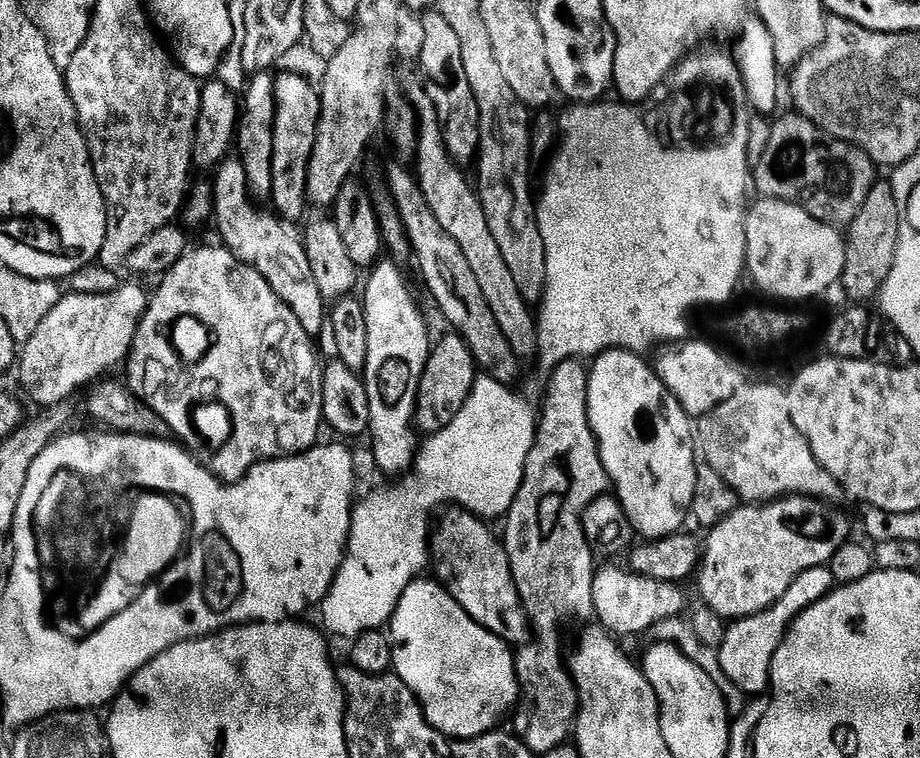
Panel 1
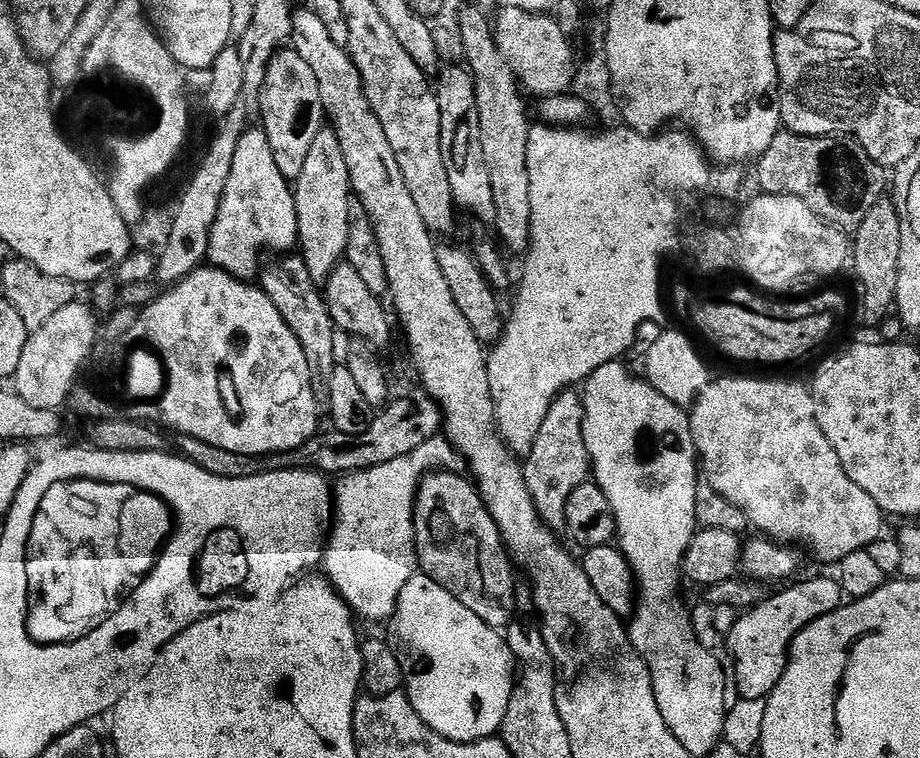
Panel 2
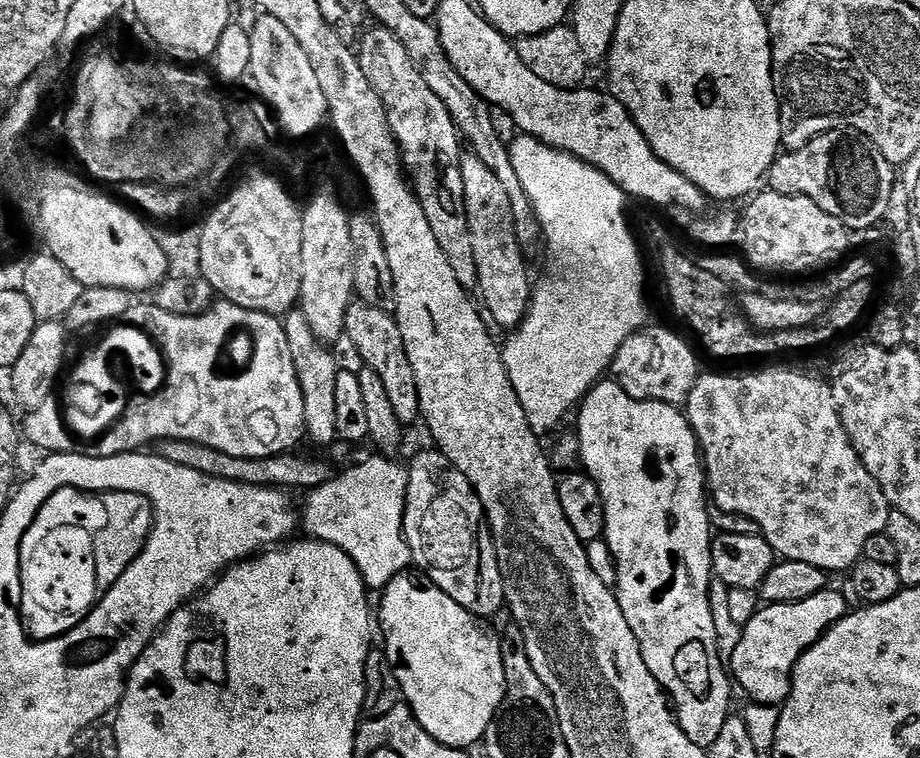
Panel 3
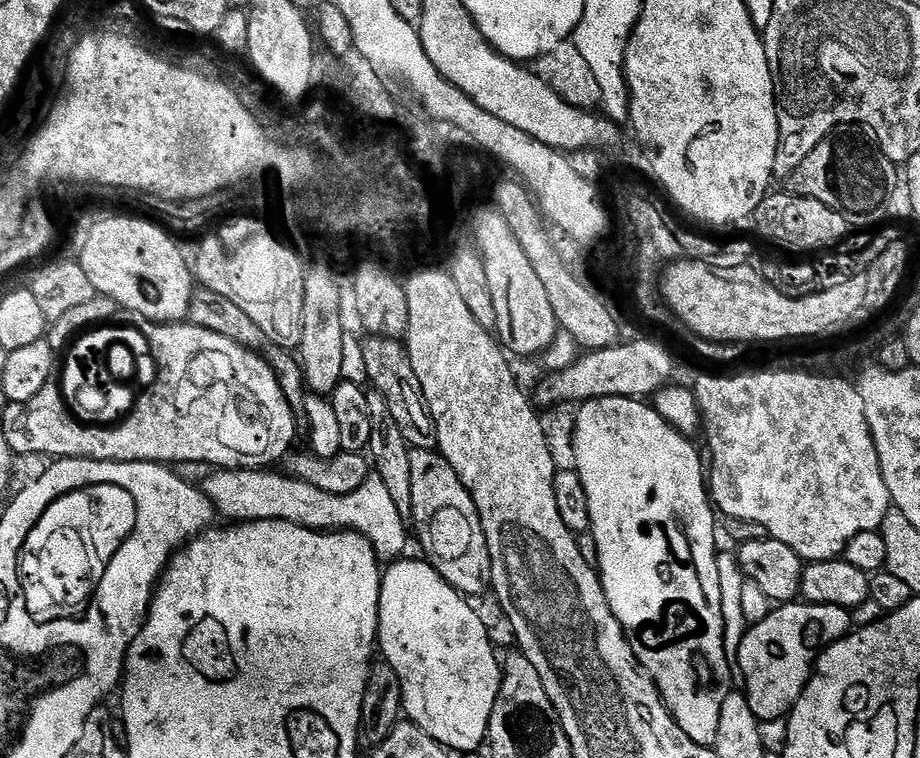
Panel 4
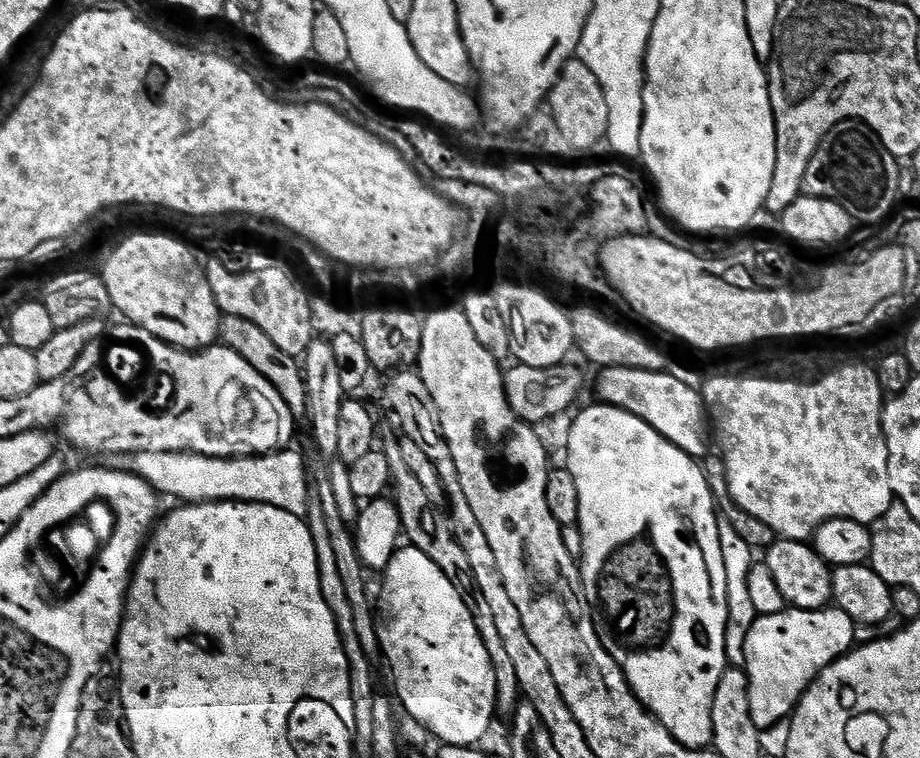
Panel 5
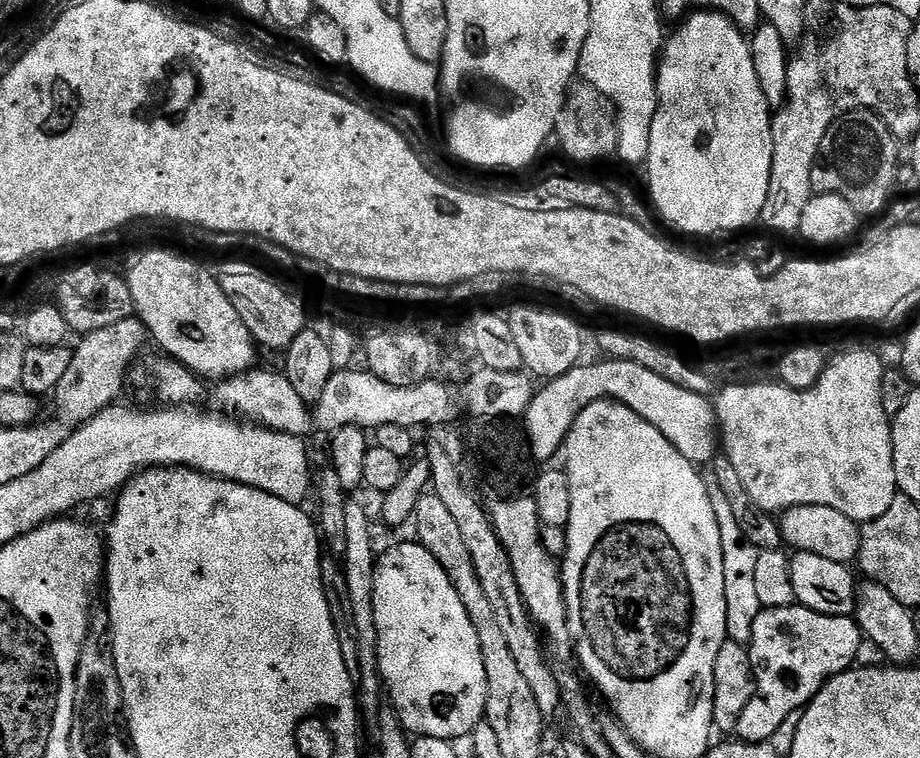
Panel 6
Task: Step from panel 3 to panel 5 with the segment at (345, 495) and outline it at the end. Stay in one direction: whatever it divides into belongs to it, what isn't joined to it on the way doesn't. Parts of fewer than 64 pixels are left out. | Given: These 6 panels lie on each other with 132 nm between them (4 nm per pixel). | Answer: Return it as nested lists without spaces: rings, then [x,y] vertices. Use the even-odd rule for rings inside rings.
[[[293,450],[268,452],[264,456],[203,456],[197,452],[133,452],[119,457],[119,467],[133,476],[140,476],[157,493],[173,496],[176,502],[206,504],[210,500],[245,500],[251,504],[278,506],[295,516],[305,517],[310,476],[304,460]]]

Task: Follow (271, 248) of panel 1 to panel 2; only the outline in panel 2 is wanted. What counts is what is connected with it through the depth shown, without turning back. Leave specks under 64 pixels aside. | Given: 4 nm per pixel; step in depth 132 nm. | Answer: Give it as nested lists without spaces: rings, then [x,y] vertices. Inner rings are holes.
[[[284,254],[281,260],[273,264],[265,263],[258,277],[259,287],[278,306],[278,314],[294,330],[294,338],[302,342],[302,350],[306,353],[306,366],[310,366],[312,386],[317,393],[327,393],[330,374],[338,367],[338,348],[336,352],[336,336],[338,329],[328,313],[328,303],[323,298],[318,281],[306,270],[306,262],[299,254]]]

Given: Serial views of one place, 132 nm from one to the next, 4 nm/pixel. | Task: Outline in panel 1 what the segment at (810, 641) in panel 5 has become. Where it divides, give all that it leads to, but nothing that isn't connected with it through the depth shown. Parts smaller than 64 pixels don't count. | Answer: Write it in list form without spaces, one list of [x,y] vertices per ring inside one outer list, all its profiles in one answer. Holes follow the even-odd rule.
[[[828,566],[806,570],[806,574],[798,574],[790,585],[790,590],[774,602],[766,610],[753,616],[744,616],[740,620],[733,620],[728,624],[726,638],[718,649],[722,670],[726,670],[726,678],[734,682],[746,694],[764,694],[769,691],[772,683],[772,663],[778,646],[782,646],[784,635],[788,627],[796,621],[812,604],[817,604],[820,599],[828,595],[834,587],[831,570]]]

